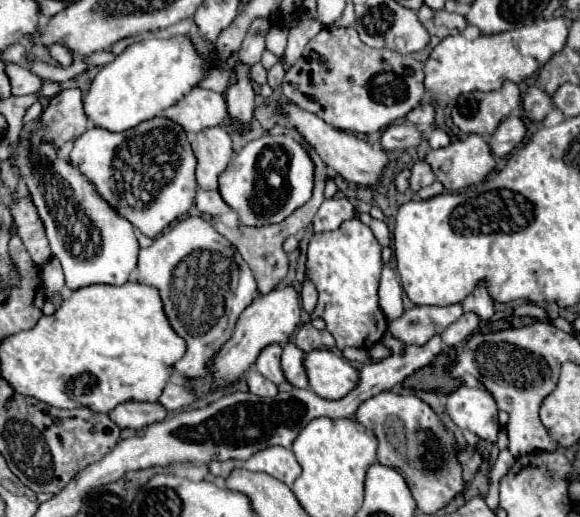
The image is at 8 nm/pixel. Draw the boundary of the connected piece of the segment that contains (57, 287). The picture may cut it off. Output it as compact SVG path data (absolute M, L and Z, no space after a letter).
M49 259L43 267L41 267L41 273L43 273L43 283L45 283L45 295L51 303L59 305L63 301L63 271L61 271L61 263L57 263L57 259Z

